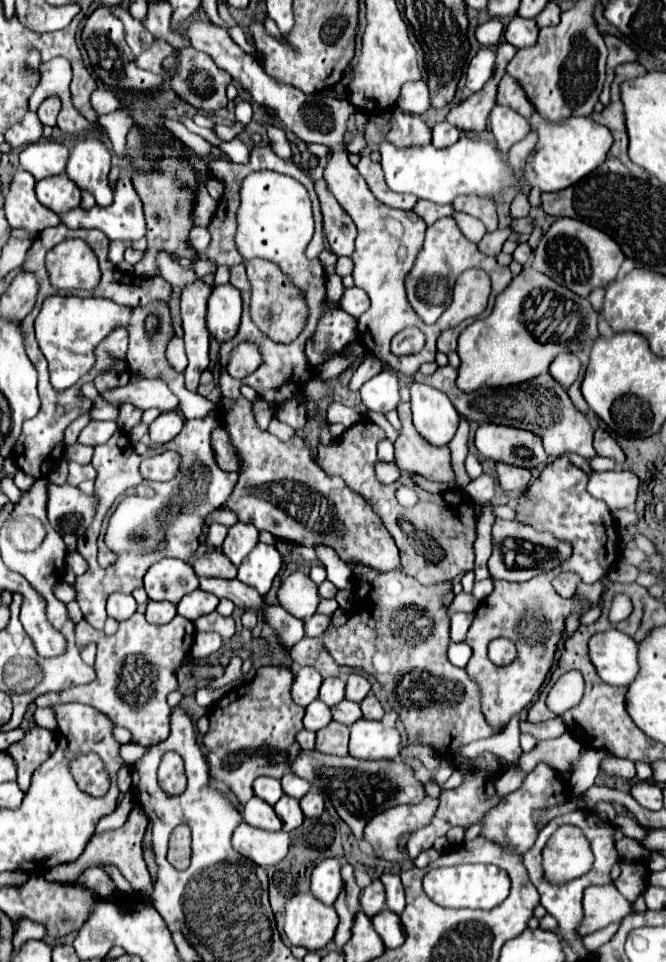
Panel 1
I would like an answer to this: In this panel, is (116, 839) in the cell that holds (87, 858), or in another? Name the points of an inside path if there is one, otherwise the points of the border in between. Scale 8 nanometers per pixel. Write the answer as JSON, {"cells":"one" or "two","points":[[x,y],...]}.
{"cells":"one","points":[[103,851]]}

